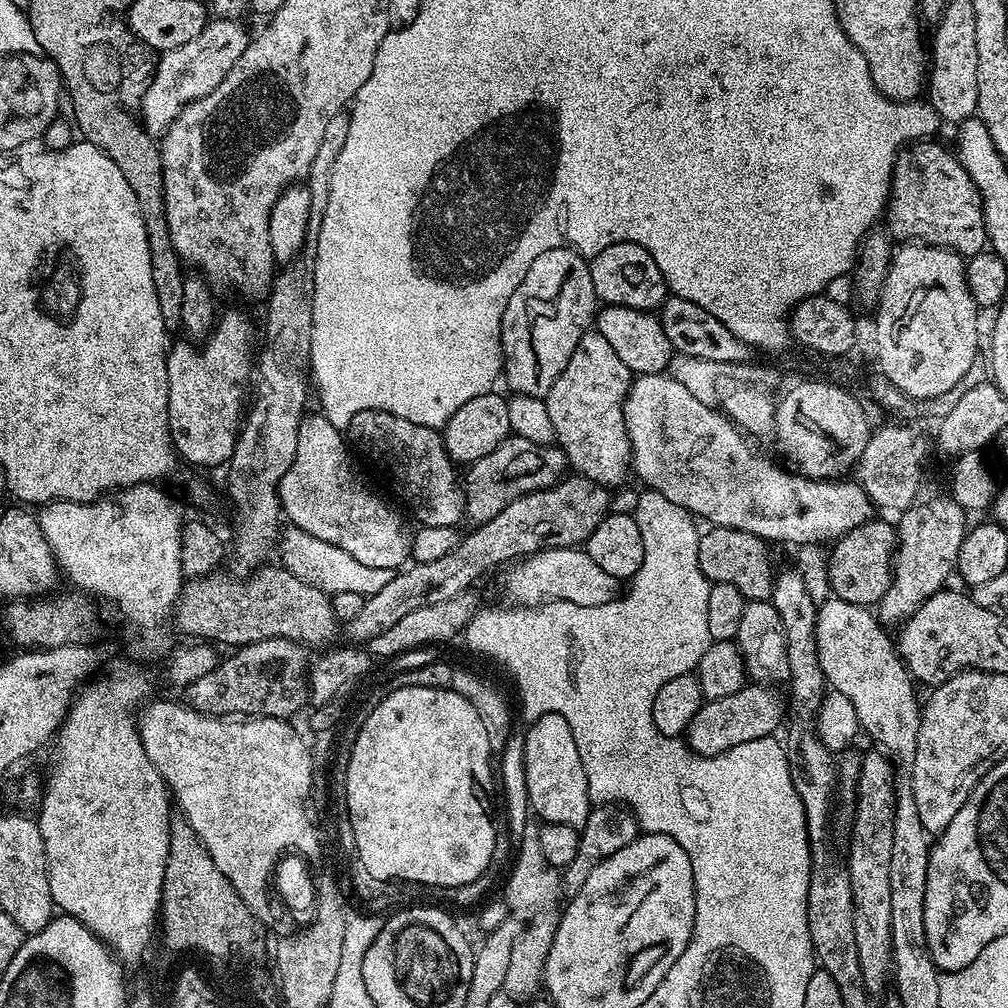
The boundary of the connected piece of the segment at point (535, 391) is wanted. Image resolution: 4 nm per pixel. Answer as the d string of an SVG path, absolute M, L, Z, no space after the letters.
M560 300L564 308L536 308L536 316L532 316L532 332L524 332L524 340L532 344L532 360L536 360L536 368L544 364L544 372L540 372L540 380L524 380L524 384L506 384L514 394L543 399L550 386L561 376L562 370L569 364L570 355L581 341L582 334L588 332L595 323L598 311L597 300Z

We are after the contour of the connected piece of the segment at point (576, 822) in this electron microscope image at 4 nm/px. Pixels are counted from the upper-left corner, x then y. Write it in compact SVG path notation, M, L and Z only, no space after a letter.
M551 712L542 714L537 720L527 725L525 736L525 780L528 791L528 806L536 812L545 824L561 824L582 829L586 826L586 818L593 810L593 803L588 798L586 770L582 770L582 758L578 758L578 745L574 743L574 734L570 734L570 726L562 714Z

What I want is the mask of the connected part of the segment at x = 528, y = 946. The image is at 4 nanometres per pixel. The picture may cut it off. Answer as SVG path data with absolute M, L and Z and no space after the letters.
M529 822L525 826L524 837L518 843L520 853L516 856L516 865L513 866L512 873L508 876L508 885L502 893L502 899L509 909L526 921L518 942L514 942L514 950L510 954L510 970L506 970L506 982L502 989L506 994L510 994L513 1002L528 999L531 1001L537 995L535 992L541 991L546 958L554 942L558 921L556 899L560 892L562 893L562 876L557 869L550 866L550 862L546 862L542 846L538 846L539 829L540 824L536 822Z

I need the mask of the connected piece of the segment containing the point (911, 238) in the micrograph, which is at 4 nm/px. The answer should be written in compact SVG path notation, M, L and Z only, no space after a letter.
M912 142L896 157L892 168L892 183L886 201L887 235L896 242L919 242L939 248L950 248L965 258L976 256L989 247L988 231L984 225L984 200L975 182L966 174L959 159L936 142Z

